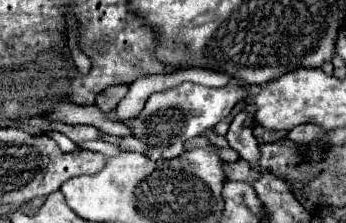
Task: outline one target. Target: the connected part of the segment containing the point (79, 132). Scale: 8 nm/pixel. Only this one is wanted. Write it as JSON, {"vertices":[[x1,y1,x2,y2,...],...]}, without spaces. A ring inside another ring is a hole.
{"vertices":[[56,121,56,123,50,123,50,129,48,131,56,131,56,133,64,133,66,137,70,137,74,143,80,143,80,141,88,141,88,139,98,139,100,137,100,131,96,127,88,127,88,125,66,125,62,121]]}

